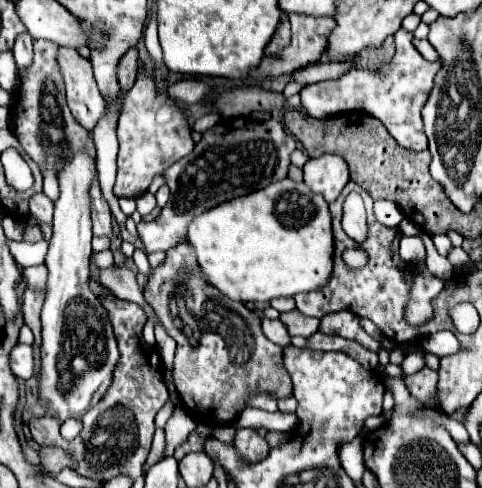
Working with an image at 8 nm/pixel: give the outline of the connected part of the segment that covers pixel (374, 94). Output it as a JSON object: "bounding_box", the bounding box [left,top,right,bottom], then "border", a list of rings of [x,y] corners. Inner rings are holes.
{"bounding_box":[299,27,439,151],"border":[[[403,27],[394,34],[394,41],[395,57],[381,71],[351,69],[339,79],[319,81],[303,87],[299,95],[307,115],[321,119],[337,113],[347,113],[347,111],[365,111],[377,117],[401,147],[411,151],[427,149],[427,137],[423,133],[423,121],[421,121],[421,107],[429,97],[433,77],[439,71],[439,61],[435,63],[425,61],[411,43],[413,33],[405,31]]]}

